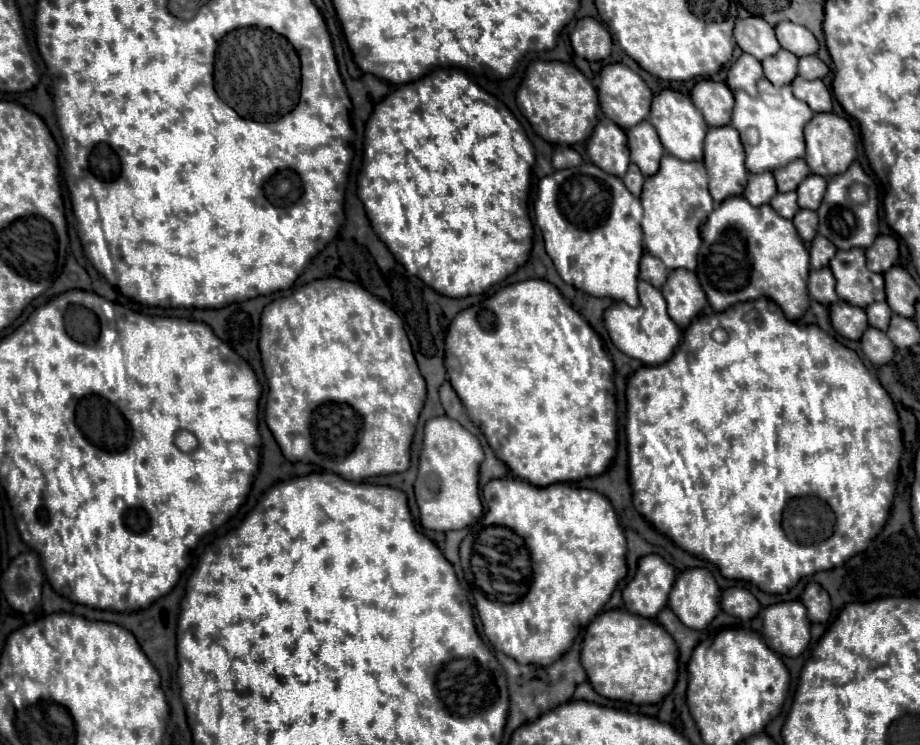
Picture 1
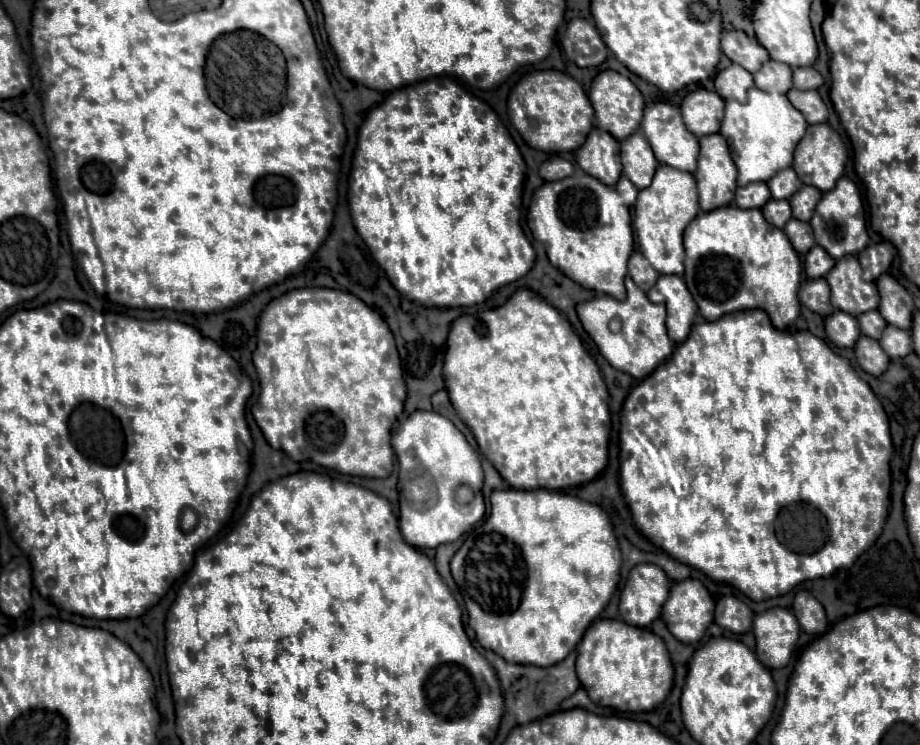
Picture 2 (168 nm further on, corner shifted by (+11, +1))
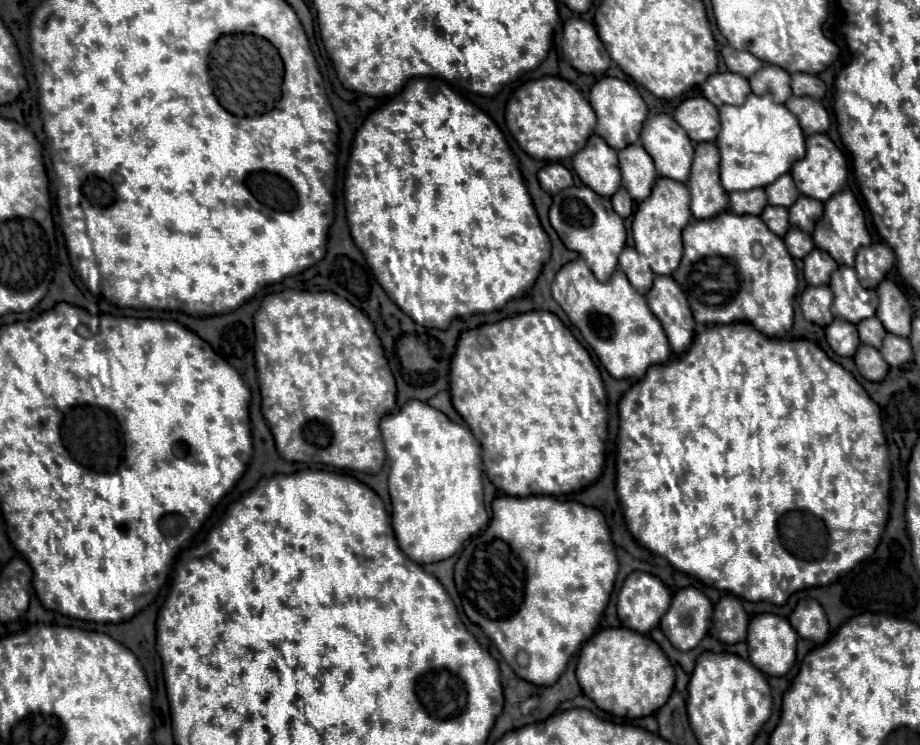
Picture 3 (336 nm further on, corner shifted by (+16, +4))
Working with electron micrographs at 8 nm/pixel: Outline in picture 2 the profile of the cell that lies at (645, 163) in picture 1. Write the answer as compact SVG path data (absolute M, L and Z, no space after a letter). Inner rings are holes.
M639 131L637 135L629 135L629 139L621 143L621 163L623 175L631 179L637 189L647 189L651 185L659 165L649 143L645 143L645 137Z

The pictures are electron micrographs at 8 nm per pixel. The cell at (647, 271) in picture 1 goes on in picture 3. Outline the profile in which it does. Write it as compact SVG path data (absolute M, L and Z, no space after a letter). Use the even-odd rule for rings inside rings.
M624 248L620 254L620 262L618 262L620 270L628 276L630 284L640 292L646 294L652 288L652 280L654 280L654 272L648 268L648 262L634 250L634 248Z

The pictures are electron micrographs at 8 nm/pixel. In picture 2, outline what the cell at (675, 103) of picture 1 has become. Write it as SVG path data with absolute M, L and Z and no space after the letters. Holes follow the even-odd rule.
M653 103L649 107L645 107L645 119L641 121L641 133L645 135L645 139L649 141L649 145L653 147L653 153L657 155L657 161L669 167L675 167L679 171L687 171L687 173L695 173L697 169L697 137L693 133L687 131L683 119L681 119L681 111L679 107L673 107L669 103Z

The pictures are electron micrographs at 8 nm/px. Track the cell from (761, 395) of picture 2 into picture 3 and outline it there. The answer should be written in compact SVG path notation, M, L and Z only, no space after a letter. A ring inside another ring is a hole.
M748 322L706 326L696 332L692 348L688 348L684 356L648 368L646 376L622 396L618 410L616 492L624 506L628 530L644 548L666 558L676 570L750 602L768 600L774 604L784 604L792 592L812 586L826 586L836 580L840 572L852 570L860 560L866 560L876 550L888 520L888 492L891 491L888 444L880 408L872 404L858 380L838 362L828 358L818 344L806 338L768 338Z

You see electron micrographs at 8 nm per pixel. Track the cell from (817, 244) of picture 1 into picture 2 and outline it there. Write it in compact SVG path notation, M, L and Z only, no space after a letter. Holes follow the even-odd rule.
M817 245L805 257L805 273L809 279L825 277L833 269L833 265L835 265L835 259L829 259L829 255L825 255L825 251Z

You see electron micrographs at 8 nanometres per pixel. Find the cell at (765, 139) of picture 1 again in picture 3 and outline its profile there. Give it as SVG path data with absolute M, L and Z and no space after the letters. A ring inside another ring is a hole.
M748 94L742 106L724 104L720 106L720 122L722 128L716 138L716 146L720 150L720 178L728 192L734 190L752 190L752 188L766 188L778 176L790 172L792 164L804 156L804 132L800 132L800 124L792 112L784 104L776 104L772 96L756 96Z

